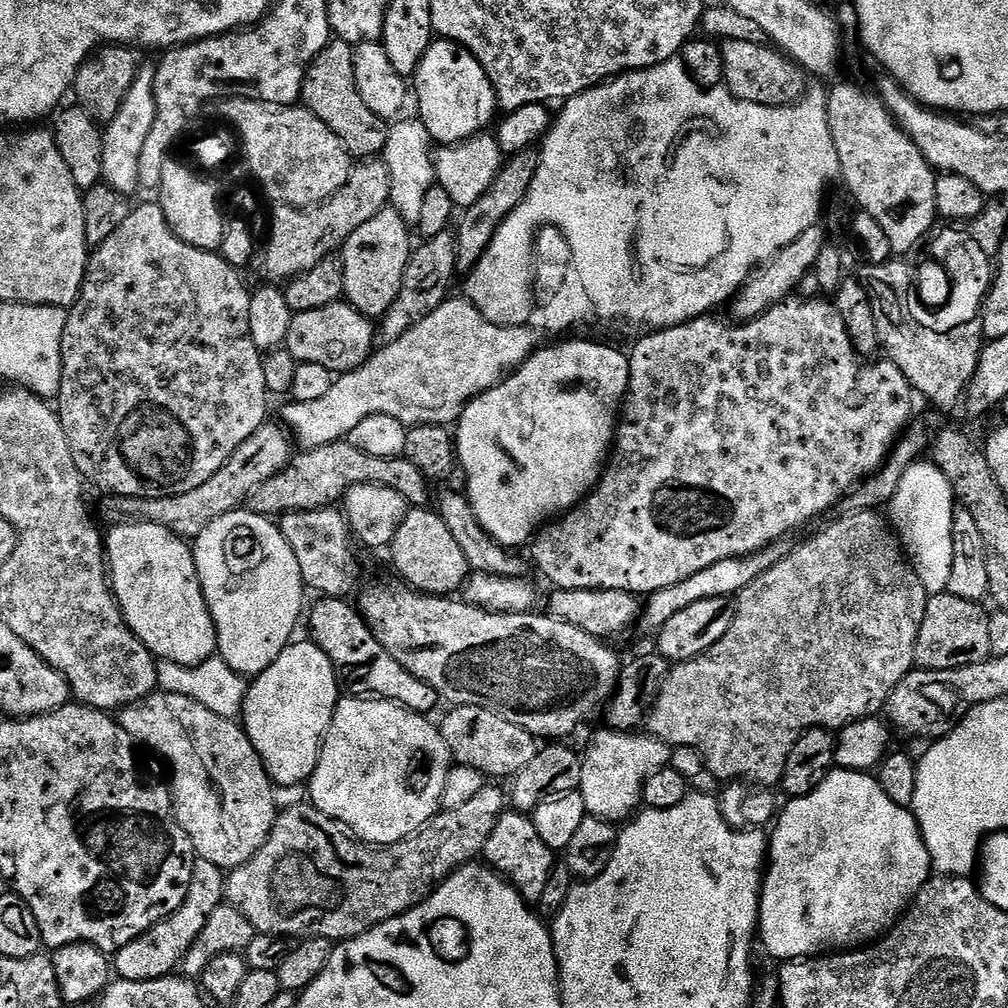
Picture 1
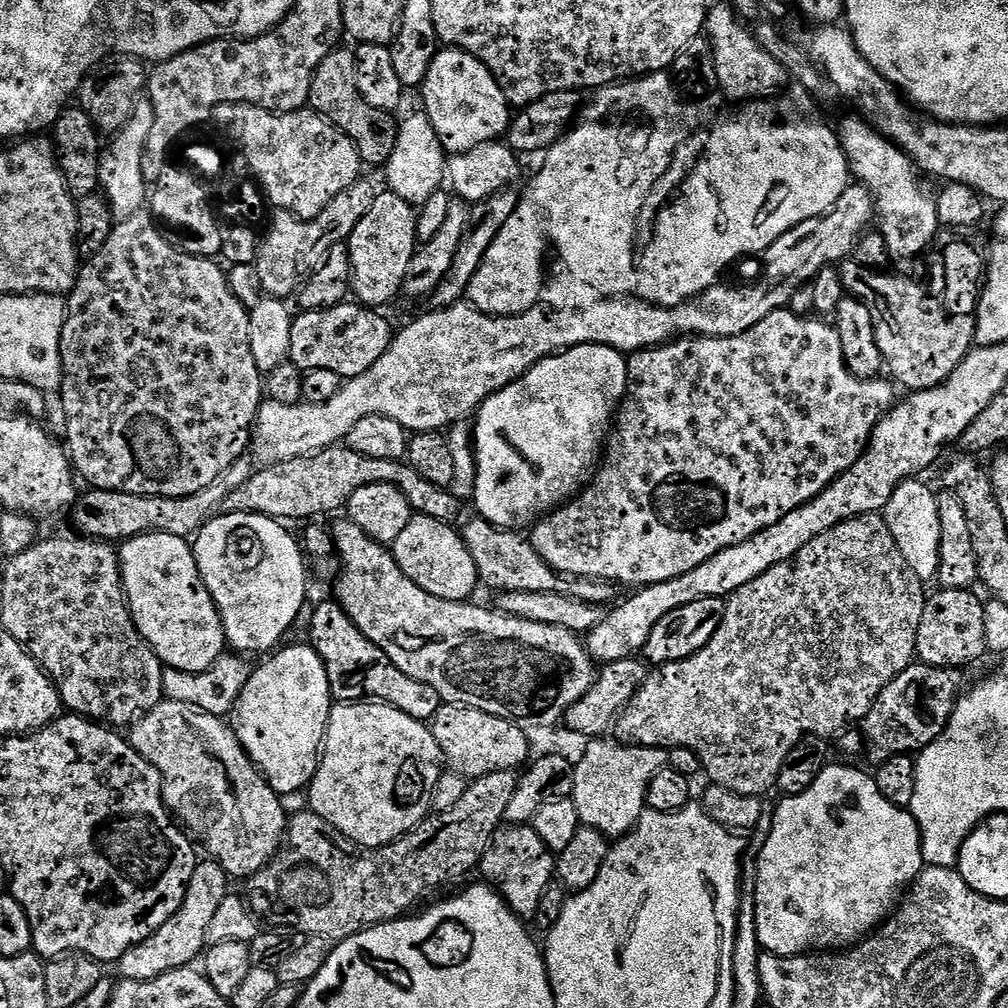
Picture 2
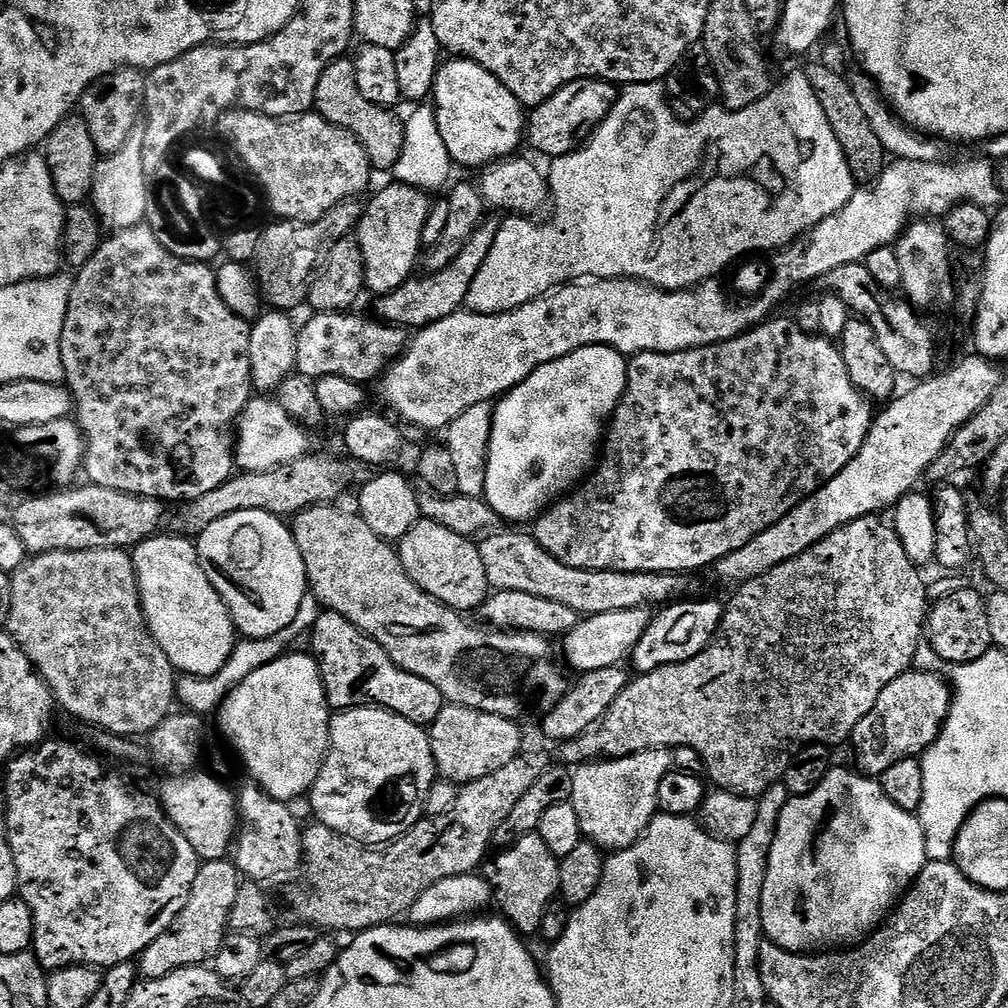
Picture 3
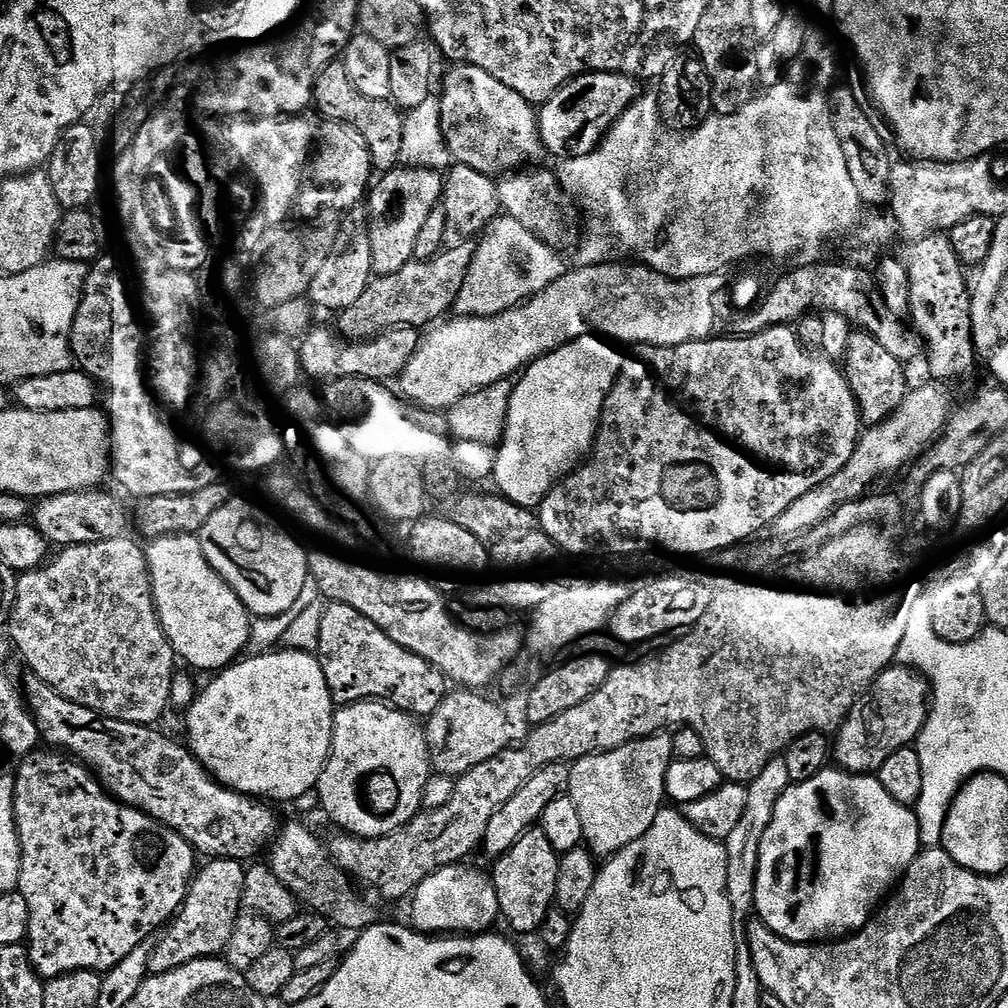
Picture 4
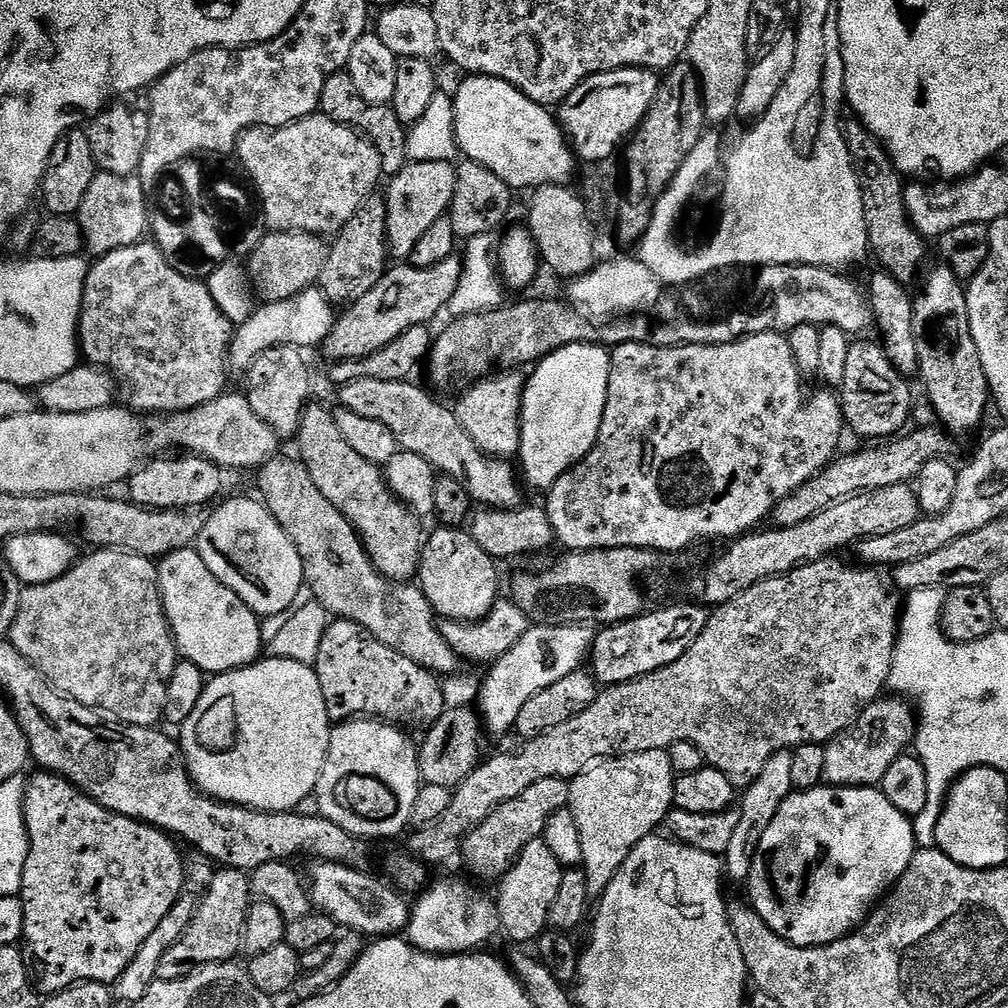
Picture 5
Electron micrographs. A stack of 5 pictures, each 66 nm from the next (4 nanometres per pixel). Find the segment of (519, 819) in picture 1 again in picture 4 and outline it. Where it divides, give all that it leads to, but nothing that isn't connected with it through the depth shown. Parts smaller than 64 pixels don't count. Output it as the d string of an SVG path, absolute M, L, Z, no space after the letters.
M539 830L527 832L510 850L495 859L490 875L498 890L498 906L503 923L528 936L539 933L546 914L555 905L558 890L558 866L561 853L550 846L546 834Z

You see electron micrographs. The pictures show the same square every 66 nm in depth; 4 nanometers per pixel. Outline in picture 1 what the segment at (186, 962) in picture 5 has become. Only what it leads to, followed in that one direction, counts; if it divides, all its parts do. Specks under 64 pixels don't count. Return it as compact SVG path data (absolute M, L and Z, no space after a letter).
M197 859L194 870L192 871L192 881L190 882L190 890L186 894L186 898L182 902L182 906L178 906L178 910L174 910L174 914L170 914L162 922L154 925L149 932L143 932L138 938L134 938L134 942L130 942L126 946L122 946L119 952L114 956L114 972L119 979L133 980L134 982L146 982L147 980L160 980L164 976L173 975L183 965L184 955L194 946L196 939L202 934L202 930L206 927L206 922L210 922L210 914L214 914L214 910L218 910L218 906L225 903L224 886L226 883L225 869L214 866L214 862L206 862Z

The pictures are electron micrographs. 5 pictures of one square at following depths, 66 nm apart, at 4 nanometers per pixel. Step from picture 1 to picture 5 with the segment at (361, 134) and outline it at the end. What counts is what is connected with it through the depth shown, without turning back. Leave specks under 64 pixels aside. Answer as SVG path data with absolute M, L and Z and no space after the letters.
M347 71L333 72L324 81L319 111L334 122L345 124L346 127L354 128L358 133L367 136L380 155L381 173L395 174L409 163L406 125L400 121L398 114L394 114L391 106L366 102L366 98L362 98L361 92L354 87L354 78L350 78Z

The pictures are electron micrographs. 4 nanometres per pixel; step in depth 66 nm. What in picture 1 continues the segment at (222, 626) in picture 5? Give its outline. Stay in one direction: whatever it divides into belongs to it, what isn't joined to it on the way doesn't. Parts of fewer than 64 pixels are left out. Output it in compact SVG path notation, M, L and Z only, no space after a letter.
M120 522L106 532L106 555L112 592L120 603L124 621L136 637L161 661L194 668L217 655L214 618L206 606L191 547L162 526L143 522Z

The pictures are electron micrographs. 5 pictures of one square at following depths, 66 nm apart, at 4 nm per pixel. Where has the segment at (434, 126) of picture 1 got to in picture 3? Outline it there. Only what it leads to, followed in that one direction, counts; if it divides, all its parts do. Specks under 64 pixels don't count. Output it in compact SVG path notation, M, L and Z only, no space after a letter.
M448 58L436 70L436 85L431 103L436 109L438 134L457 165L480 170L495 160L503 160L517 151L526 136L526 109L494 78L494 74L473 60Z

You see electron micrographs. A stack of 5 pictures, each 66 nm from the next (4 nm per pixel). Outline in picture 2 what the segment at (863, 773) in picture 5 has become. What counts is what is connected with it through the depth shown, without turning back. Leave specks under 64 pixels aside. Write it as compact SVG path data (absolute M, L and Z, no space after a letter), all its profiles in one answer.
M914 662L909 668L902 670L902 674L898 674L898 678L894 678L894 682L886 685L882 694L878 694L870 714L862 721L866 756L873 760L873 765L879 766L891 756L919 754L925 748L929 748L946 730L956 709L956 704L961 700L962 689L965 687L964 675L965 673L958 668L935 668L929 664Z

